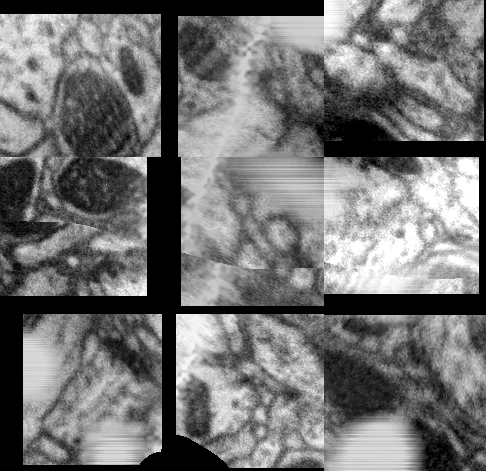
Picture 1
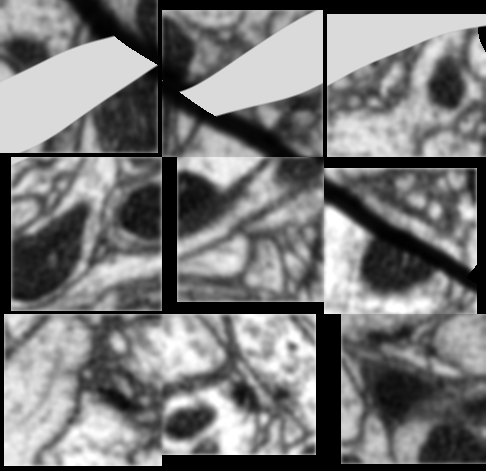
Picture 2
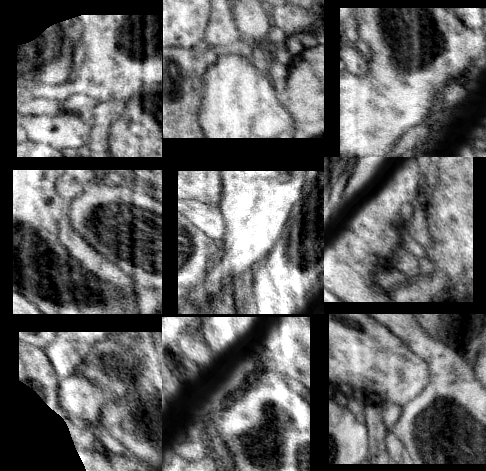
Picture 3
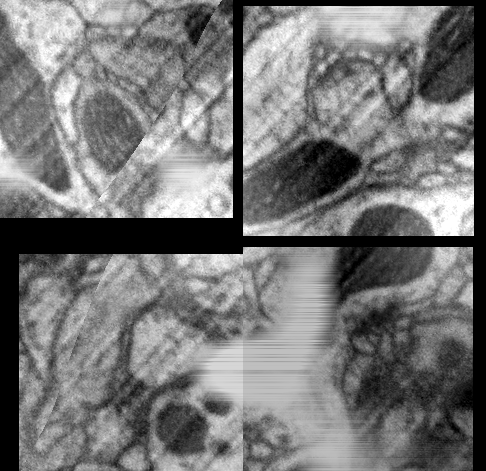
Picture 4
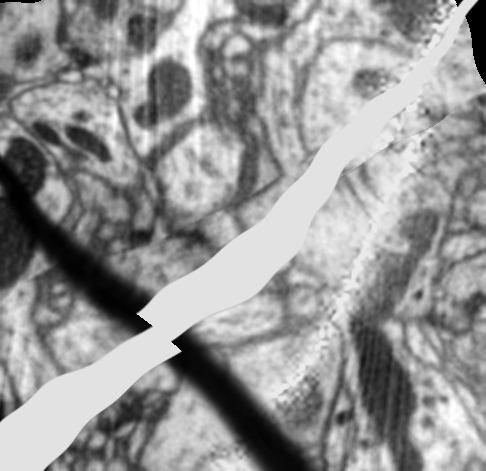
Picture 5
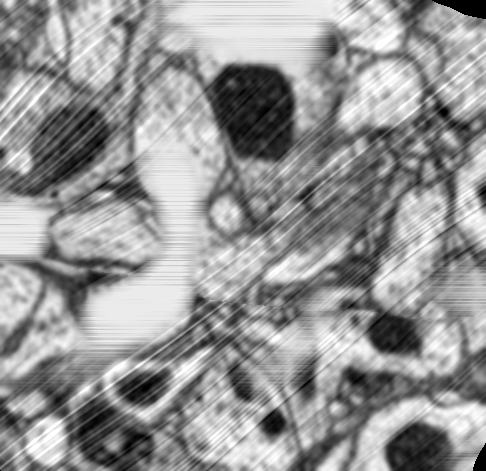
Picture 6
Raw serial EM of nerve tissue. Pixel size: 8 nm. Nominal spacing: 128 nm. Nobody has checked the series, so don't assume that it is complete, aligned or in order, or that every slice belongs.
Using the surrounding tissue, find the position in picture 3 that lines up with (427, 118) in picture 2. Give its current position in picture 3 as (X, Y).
(412, 69)

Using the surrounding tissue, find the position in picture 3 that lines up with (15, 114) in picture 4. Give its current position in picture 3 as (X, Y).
(32, 271)

